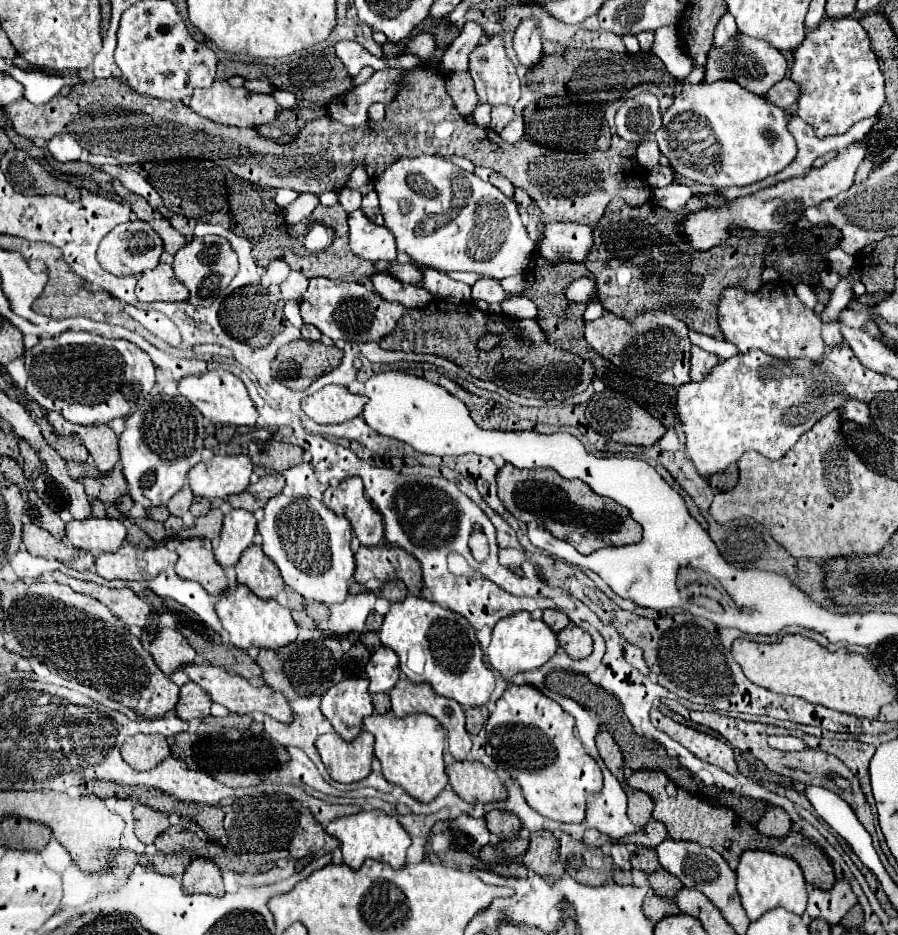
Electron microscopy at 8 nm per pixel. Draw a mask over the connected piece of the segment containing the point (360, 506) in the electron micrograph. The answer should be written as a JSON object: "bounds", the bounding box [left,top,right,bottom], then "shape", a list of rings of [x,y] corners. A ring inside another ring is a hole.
{"bounds":[324,477,382,547],"shape":[[[348,477],[338,487],[328,487],[324,493],[324,505],[350,521],[360,545],[376,547],[382,543],[382,517],[368,501],[360,477]]]}

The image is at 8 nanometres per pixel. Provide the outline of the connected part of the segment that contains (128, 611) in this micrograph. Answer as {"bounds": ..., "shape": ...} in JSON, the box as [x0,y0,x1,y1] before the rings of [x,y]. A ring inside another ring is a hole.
{"bounds":[52,571,150,627],"shape":[[[54,571],[52,579],[62,583],[62,585],[72,587],[76,593],[98,599],[100,603],[104,603],[114,613],[114,617],[120,617],[128,625],[136,625],[136,627],[148,625],[150,607],[130,589],[108,589],[108,587],[102,587],[102,585],[96,585],[96,583],[78,581],[78,579],[68,577],[60,571]]]}

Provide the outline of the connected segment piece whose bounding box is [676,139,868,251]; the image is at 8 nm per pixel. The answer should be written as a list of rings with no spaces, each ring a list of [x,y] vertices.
[[[864,139],[862,141],[854,141],[854,143],[850,143],[846,147],[846,151],[838,153],[824,167],[810,169],[804,177],[790,177],[786,181],[778,181],[776,185],[772,185],[768,189],[762,189],[762,191],[756,191],[752,195],[738,197],[738,199],[732,199],[732,201],[724,201],[718,207],[712,205],[712,207],[706,207],[706,209],[698,209],[698,211],[688,213],[686,217],[682,217],[676,223],[676,231],[696,251],[704,251],[704,249],[712,249],[716,245],[722,245],[724,239],[728,239],[728,235],[734,229],[780,231],[788,223],[796,223],[798,219],[802,219],[806,207],[820,205],[822,201],[832,199],[838,193],[850,189],[850,185],[854,183],[854,173],[856,173],[858,165],[864,161],[866,153],[868,153],[866,141]]]

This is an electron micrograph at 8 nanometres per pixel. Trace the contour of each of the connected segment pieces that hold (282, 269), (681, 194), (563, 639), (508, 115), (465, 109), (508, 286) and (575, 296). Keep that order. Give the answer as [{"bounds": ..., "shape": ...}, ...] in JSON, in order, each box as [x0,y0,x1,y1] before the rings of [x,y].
[{"bounds":[266,259,290,285],"shape":[[[276,259],[276,261],[272,261],[272,263],[268,265],[266,273],[268,273],[268,277],[270,277],[270,281],[272,281],[274,285],[280,285],[280,283],[288,277],[290,267],[286,265],[286,261],[284,261],[284,259]]]},{"bounds":[652,183,694,211],"shape":[[[672,183],[664,189],[654,189],[652,191],[652,201],[668,211],[678,211],[682,205],[686,205],[686,201],[694,197],[694,191],[686,185],[680,183]]]},{"bounds":[558,623,592,659],"shape":[[[570,623],[568,627],[564,627],[558,633],[558,643],[572,659],[584,659],[584,657],[588,657],[592,653],[592,637],[590,637],[590,633],[582,631],[574,623]]]},{"bounds":[490,105,514,133],"shape":[[[508,105],[494,107],[494,109],[492,109],[492,123],[490,123],[490,127],[500,133],[500,131],[512,121],[512,117],[514,117],[512,107],[508,107]]]},{"bounds":[446,71,479,117],"shape":[[[460,71],[460,73],[454,73],[452,77],[448,77],[446,89],[448,89],[448,95],[452,97],[456,109],[460,111],[462,117],[473,113],[479,104],[474,82],[468,71]]]},{"bounds":[500,275,524,295],"shape":[[[522,275],[506,277],[506,279],[500,281],[500,285],[502,285],[506,291],[512,291],[512,293],[516,293],[516,295],[522,295],[522,291],[524,291],[524,279],[522,279]]]},{"bounds":[566,279,596,303],"shape":[[[576,279],[566,289],[566,297],[576,303],[588,303],[592,295],[596,295],[596,281],[592,279]]]}]

